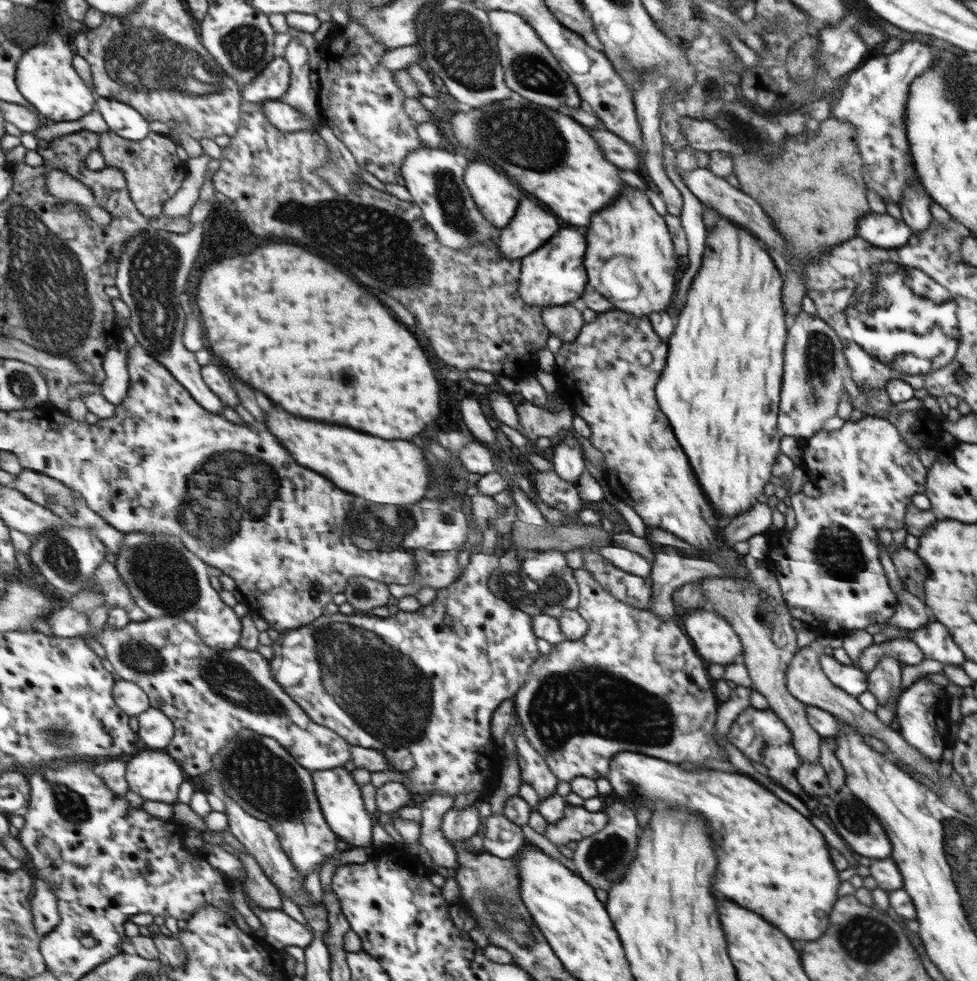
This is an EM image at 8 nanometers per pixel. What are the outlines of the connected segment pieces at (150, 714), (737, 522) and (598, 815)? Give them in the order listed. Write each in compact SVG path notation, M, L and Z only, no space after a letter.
M150 708L139 716L139 735L145 747L166 749L177 735L175 722L158 708Z
M766 501L756 503L750 511L744 511L742 515L724 524L722 540L725 549L733 547L736 542L747 541L751 536L766 532L772 522L772 508Z
M567 804L564 817L554 824L546 824L547 838L554 846L565 849L568 842L580 841L596 835L607 826L608 816L601 810L588 812L583 806Z

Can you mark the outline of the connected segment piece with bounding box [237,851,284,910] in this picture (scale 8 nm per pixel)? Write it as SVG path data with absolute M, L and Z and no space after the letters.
M237 852L237 856L245 862L247 880L244 882L244 892L252 897L252 900L261 907L270 910L282 910L284 908L284 898L278 890L278 886L266 875L263 866L251 854Z

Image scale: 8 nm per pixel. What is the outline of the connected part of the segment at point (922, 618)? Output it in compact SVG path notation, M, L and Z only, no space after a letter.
M904 586L899 591L899 604L895 615L887 620L887 624L892 624L897 628L904 628L906 631L918 630L928 624L928 608L921 598L908 592Z

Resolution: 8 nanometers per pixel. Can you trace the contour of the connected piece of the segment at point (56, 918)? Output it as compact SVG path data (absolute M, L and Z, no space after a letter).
M38 876L35 877L35 881L36 892L33 898L35 925L39 934L46 936L54 932L62 922L63 917L60 916L60 910L58 910L60 899L48 881Z

